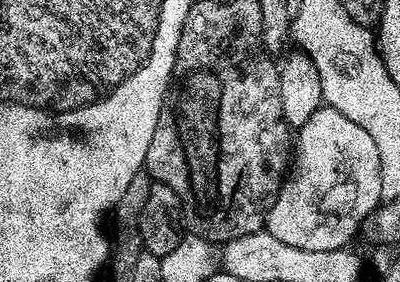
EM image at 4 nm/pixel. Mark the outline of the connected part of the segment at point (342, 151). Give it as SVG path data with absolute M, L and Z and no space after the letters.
M321 106L318 110L314 110L314 114L310 114L310 118L298 129L294 136L294 155L290 160L290 171L284 177L284 183L280 186L280 193L276 195L274 206L268 215L268 223L266 231L274 234L274 238L278 238L278 242L286 242L286 246L298 246L298 250L338 250L339 248L347 248L353 242L352 235L361 231L364 219L375 208L379 208L382 201L382 174L380 173L380 163L378 162L378 149L374 147L374 142L370 138L370 134L366 134L366 130L362 130L362 126L358 126L355 122L350 122L350 118L346 118L346 114L338 114L338 110L327 106Z

